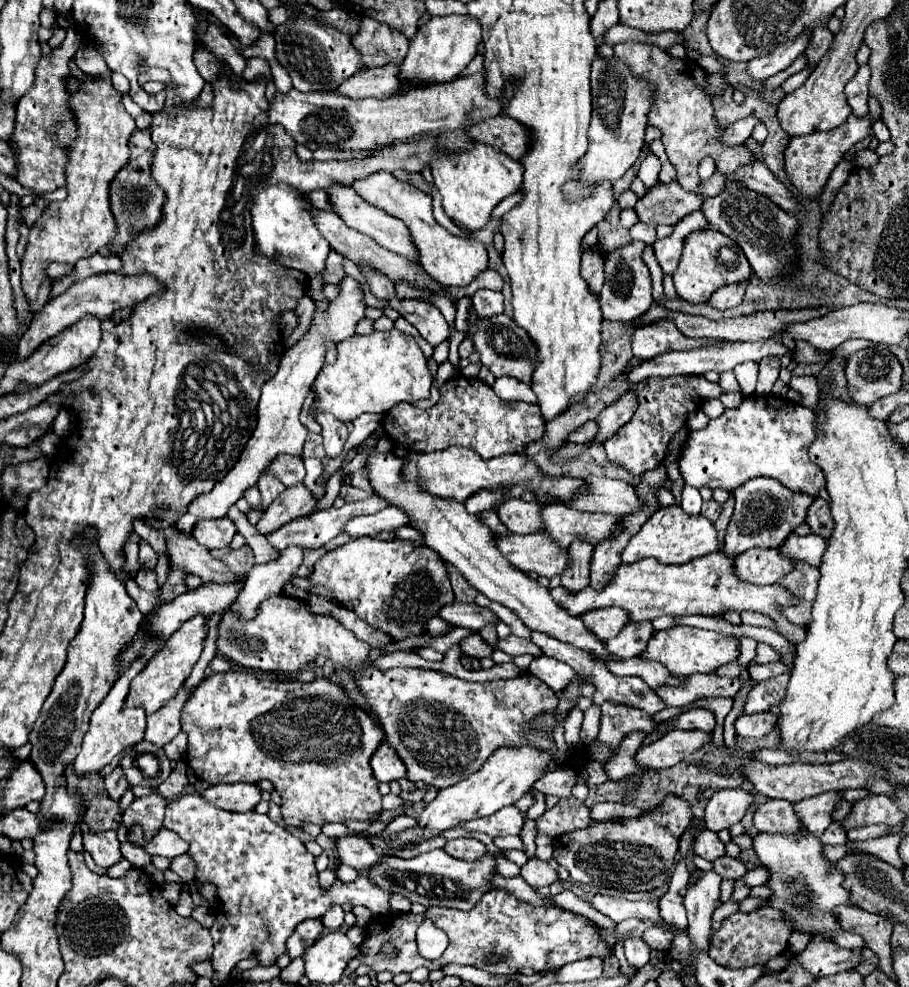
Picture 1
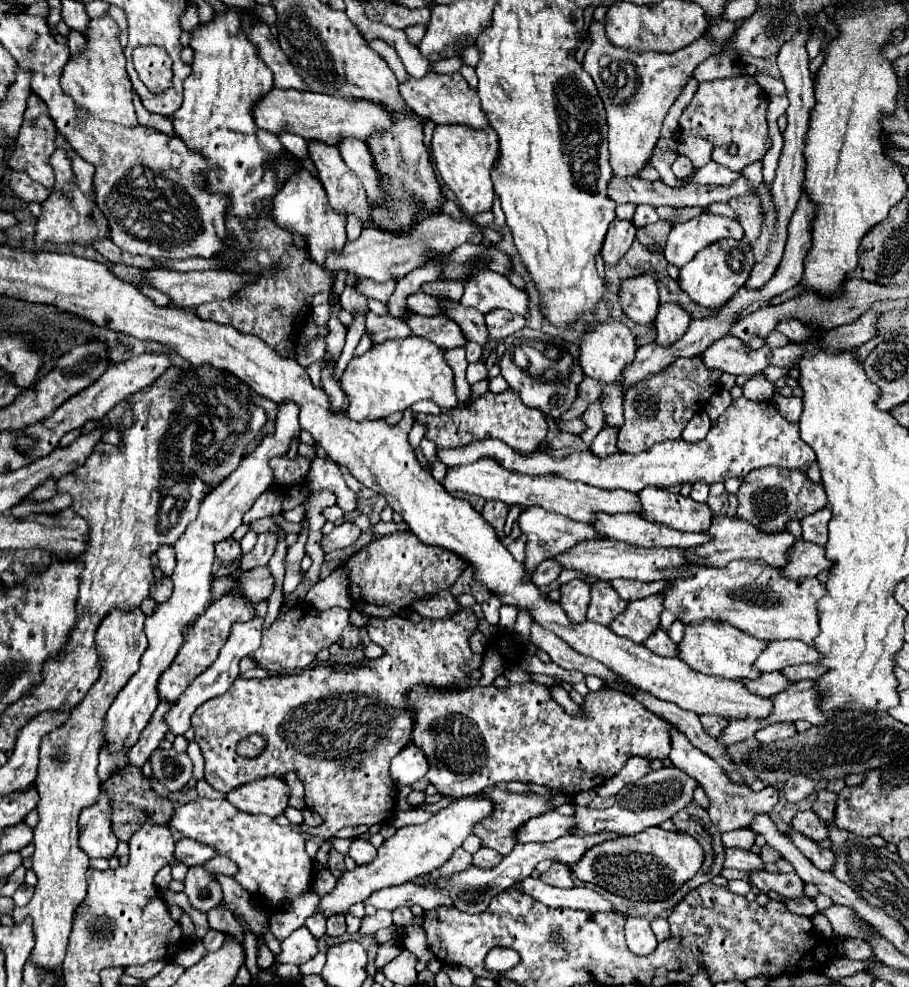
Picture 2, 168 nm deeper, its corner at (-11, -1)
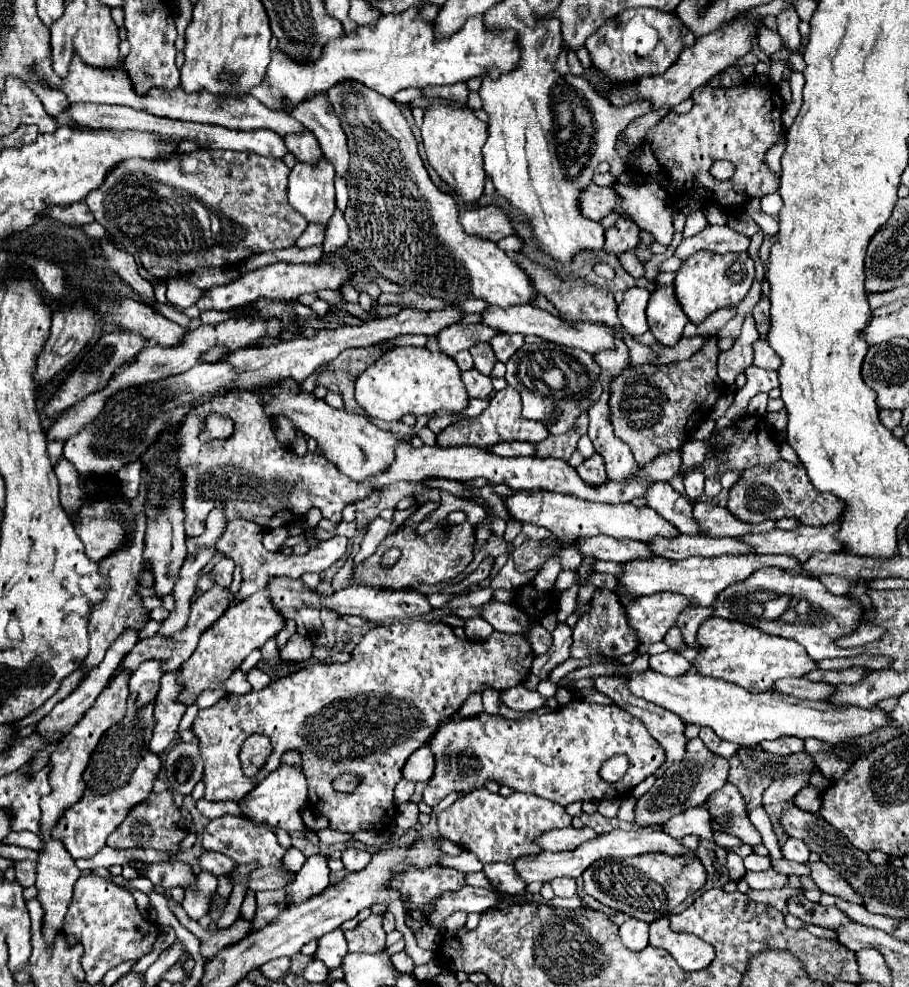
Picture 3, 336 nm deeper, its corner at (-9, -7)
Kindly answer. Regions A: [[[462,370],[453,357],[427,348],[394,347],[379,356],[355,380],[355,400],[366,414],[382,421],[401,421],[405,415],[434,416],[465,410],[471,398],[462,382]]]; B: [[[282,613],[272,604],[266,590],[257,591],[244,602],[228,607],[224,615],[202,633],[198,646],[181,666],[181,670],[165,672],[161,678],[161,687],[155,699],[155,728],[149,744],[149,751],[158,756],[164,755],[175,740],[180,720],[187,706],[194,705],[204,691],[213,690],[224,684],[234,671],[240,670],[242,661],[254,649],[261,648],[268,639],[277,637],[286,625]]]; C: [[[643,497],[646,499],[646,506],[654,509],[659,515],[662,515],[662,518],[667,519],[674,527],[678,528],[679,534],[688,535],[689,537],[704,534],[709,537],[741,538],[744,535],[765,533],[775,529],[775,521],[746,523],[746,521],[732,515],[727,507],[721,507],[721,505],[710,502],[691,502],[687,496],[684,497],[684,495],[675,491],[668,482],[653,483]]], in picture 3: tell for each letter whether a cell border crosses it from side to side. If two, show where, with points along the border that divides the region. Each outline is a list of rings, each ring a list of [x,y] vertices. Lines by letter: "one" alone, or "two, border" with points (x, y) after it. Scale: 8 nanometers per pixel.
A: one
B: two, border (180, 670), (177, 678), (182, 683), (182, 688), (177, 696), (177, 700), (186, 706)
C: two, border (693, 502), (693, 519), (703, 533)

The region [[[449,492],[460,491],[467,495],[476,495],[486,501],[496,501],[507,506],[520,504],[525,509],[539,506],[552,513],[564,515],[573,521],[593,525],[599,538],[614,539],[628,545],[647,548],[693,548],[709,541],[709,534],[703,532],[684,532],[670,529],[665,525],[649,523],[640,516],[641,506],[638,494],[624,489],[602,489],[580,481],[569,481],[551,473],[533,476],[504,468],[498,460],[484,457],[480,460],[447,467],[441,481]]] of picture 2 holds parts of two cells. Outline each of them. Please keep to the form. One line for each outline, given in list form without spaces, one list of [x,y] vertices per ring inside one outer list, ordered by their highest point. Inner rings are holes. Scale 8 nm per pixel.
[[[484,457],[480,460],[447,467],[446,474],[441,481],[444,488],[449,492],[460,491],[467,495],[476,495],[486,501],[496,501],[507,506],[520,504],[525,509],[539,506],[552,513],[564,515],[573,521],[592,524],[595,520],[595,513],[625,514],[641,513],[641,506],[638,494],[624,489],[602,489],[594,485],[588,485],[580,481],[569,481],[551,473],[546,475],[533,476],[527,473],[518,473],[504,468],[498,460]]]
[[[595,513],[593,528],[599,538],[614,539],[628,545],[647,548],[693,548],[709,541],[709,534],[684,532],[665,525],[649,523],[637,513]]]

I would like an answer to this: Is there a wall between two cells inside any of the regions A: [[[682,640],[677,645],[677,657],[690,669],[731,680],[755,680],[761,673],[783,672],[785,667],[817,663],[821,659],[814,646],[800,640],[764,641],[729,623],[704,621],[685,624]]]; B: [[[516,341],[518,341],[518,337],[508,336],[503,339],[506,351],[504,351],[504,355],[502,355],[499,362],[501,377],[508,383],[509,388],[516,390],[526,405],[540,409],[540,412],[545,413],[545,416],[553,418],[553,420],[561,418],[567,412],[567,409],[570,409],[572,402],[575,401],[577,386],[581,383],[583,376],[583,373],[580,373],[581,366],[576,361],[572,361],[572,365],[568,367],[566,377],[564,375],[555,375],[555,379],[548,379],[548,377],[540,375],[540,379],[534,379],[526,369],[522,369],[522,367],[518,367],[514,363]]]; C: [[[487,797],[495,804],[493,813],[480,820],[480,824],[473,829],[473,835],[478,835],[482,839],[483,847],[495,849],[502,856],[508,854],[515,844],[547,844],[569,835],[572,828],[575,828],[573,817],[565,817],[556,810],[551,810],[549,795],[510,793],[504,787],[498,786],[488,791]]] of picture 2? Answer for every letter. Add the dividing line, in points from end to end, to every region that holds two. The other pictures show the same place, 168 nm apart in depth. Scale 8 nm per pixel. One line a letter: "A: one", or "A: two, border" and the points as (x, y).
A: two, border (768, 641), (753, 663), (760, 673)
B: one
C: two, border (550, 810), (533, 816), (524, 822), (514, 832), (515, 843)

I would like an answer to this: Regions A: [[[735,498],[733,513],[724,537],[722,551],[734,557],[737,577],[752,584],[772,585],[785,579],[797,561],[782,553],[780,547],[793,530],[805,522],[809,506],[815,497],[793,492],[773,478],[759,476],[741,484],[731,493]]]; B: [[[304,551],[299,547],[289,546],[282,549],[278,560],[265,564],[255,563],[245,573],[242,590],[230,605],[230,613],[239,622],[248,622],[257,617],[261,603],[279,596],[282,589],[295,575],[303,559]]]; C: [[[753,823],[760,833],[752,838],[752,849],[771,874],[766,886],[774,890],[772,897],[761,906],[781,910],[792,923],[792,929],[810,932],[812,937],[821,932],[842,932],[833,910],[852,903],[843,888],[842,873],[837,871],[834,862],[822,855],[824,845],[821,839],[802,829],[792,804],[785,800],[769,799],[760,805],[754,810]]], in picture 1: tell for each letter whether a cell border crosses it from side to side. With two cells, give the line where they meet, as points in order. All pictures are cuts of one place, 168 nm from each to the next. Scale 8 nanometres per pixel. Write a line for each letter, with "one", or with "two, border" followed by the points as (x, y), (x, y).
A: two, border (779, 548), (752, 547), (733, 556)
B: one
C: two, border (801, 828), (794, 835), (760, 833)

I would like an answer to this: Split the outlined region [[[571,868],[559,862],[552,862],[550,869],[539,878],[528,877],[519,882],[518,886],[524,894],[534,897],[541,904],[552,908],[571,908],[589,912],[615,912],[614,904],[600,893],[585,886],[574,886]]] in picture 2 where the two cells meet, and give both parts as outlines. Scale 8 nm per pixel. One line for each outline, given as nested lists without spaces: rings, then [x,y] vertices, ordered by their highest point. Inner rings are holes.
[[[552,862],[550,869],[540,875],[540,880],[551,887],[570,888],[574,886],[571,868],[559,862]]]
[[[528,877],[518,884],[521,892],[528,893],[541,904],[552,908],[571,908],[589,912],[615,912],[614,904],[600,893],[585,886],[570,888],[551,887],[540,878]]]

